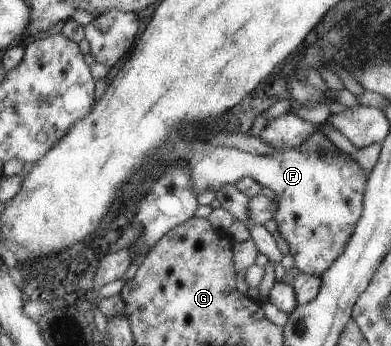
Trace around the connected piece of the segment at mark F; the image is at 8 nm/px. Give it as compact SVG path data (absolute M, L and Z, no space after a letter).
M212 146L211 152L207 155L203 155L202 160L194 166L190 172L190 181L192 182L192 191L194 193L201 193L202 191L209 189L214 193L216 190L225 183L235 184L240 178L249 177L255 182L258 182L262 187L269 188L274 193L276 200L278 201L278 207L274 210L272 219L275 220L277 225L277 231L284 238L287 243L289 252L288 254L293 257L295 261L294 272L307 273L308 275L317 275L321 276L323 273L332 266L332 262L336 260L337 257L343 253L344 246L351 238L353 232L355 232L356 222L360 218L360 214L363 212L363 198L364 198L364 186L368 180L368 176L363 172L361 167L357 165L357 162L354 159L341 151L302 151L298 147L293 147L284 151L279 151L278 153L273 153L270 155L256 155L253 153L248 153L245 151L240 151L237 149L230 149L227 147Z

